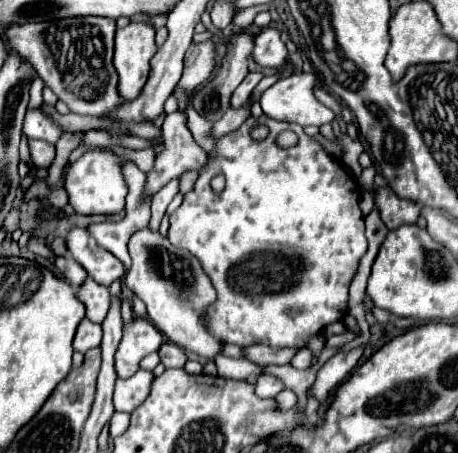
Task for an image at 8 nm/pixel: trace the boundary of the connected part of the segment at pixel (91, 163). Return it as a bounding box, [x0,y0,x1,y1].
[64,151,128,215]

